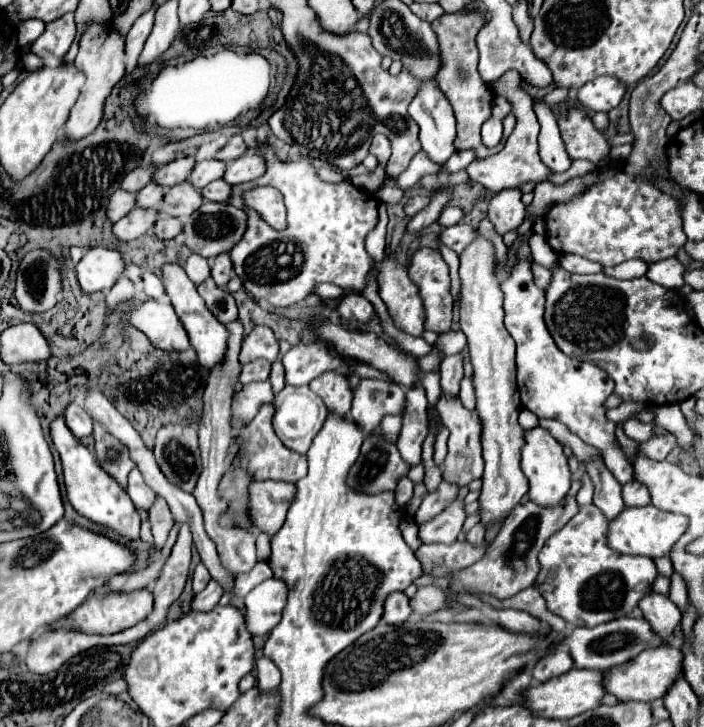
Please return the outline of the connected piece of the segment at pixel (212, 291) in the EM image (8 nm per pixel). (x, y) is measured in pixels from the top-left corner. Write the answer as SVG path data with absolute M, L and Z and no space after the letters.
M207 278L203 280L199 286L197 286L201 298L205 300L205 306L211 310L211 314L221 322L221 324L227 324L231 320L237 318L237 304L235 304L235 298L225 292L223 288L219 288L213 278Z

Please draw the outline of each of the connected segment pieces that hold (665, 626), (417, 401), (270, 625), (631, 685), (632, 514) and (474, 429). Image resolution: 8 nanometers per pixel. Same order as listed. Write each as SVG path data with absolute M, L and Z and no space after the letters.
M649 592L639 600L639 608L651 628L671 644L675 640L673 630L681 622L681 610L677 604L673 604L667 594Z
M421 384L407 390L407 412L403 412L403 432L396 445L409 466L421 462L421 444L427 436L427 404Z
M269 578L255 586L245 598L245 626L253 636L269 634L281 620L283 604L287 602L287 586L281 580Z
M659 646L643 650L635 660L629 660L619 668L609 670L607 690L619 700L637 700L651 704L655 700L661 700L679 676L683 676L683 652L677 646Z
M653 504L641 506L641 508L625 508L615 520L609 522L609 534L607 534L607 544L621 554L639 554L639 556L649 556L649 558L659 558L667 556L671 552L671 546L683 532L687 530L687 520L683 516L675 516L671 512L663 512L655 508Z
M443 394L439 398L436 409L440 414L443 425L449 428L449 432L451 432L449 442L447 442L449 444L449 452L447 452L447 456L443 460L441 476L445 476L445 480L449 480L451 484L457 484L459 488L467 486L469 482L481 478L481 474L483 474L481 438L479 438L481 436L481 428L479 428L477 412L463 408L459 396L448 399Z

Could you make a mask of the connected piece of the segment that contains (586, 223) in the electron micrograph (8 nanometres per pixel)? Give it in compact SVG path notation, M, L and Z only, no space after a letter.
M625 172L583 192L569 204L555 204L549 210L547 242L555 252L571 252L599 262L603 268L639 258L647 264L673 258L687 236L681 226L679 204L659 192L647 180L635 180Z

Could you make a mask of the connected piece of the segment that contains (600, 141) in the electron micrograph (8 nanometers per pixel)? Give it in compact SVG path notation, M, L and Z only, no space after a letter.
M571 108L565 116L561 116L559 128L571 160L583 158L583 160L591 160L595 166L607 162L609 158L607 140L595 130L593 122L585 116L581 108Z

